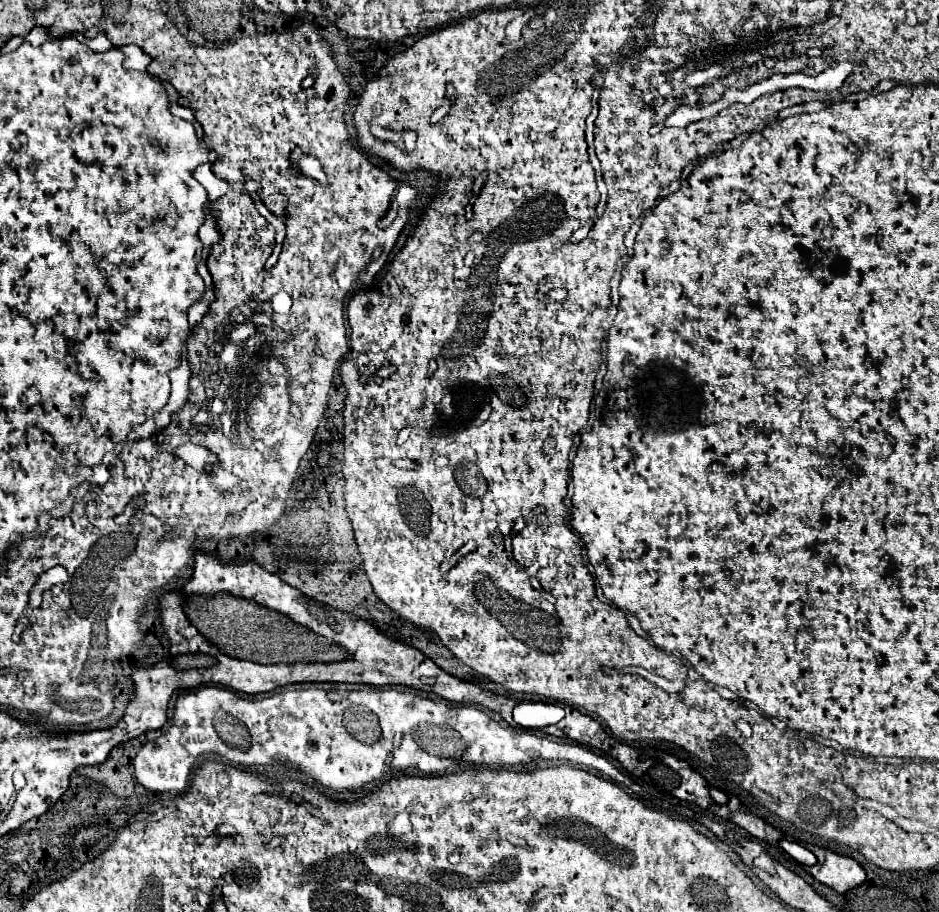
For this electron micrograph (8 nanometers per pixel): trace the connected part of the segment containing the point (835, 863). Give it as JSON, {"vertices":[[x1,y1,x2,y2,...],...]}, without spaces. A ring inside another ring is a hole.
{"vertices":[[806,844,805,846,817,857,817,863,813,867,809,867,809,873,819,883,833,887,839,893,845,893,865,881,865,871,861,869,861,865,857,861,837,855,830,850,827,850,826,855,825,850,815,845]]}

